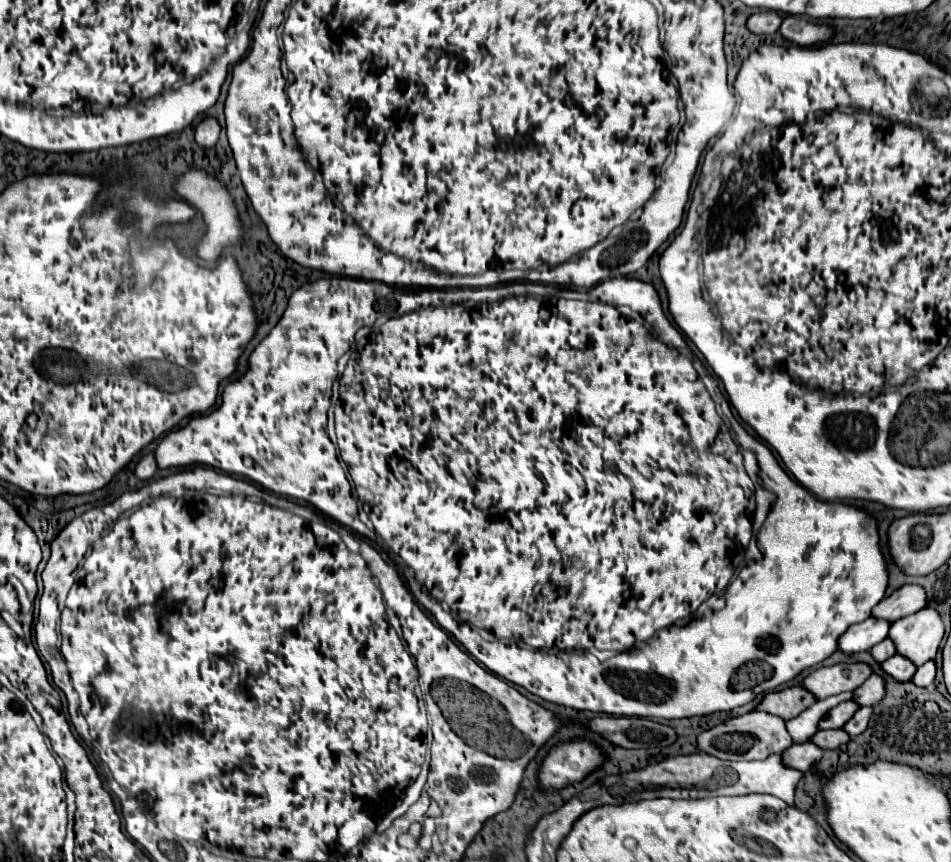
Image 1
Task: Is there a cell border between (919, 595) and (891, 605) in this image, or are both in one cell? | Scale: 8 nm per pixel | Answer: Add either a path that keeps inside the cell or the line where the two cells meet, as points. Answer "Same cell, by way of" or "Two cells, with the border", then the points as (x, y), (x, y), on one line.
Same cell, by way of (905, 600)

